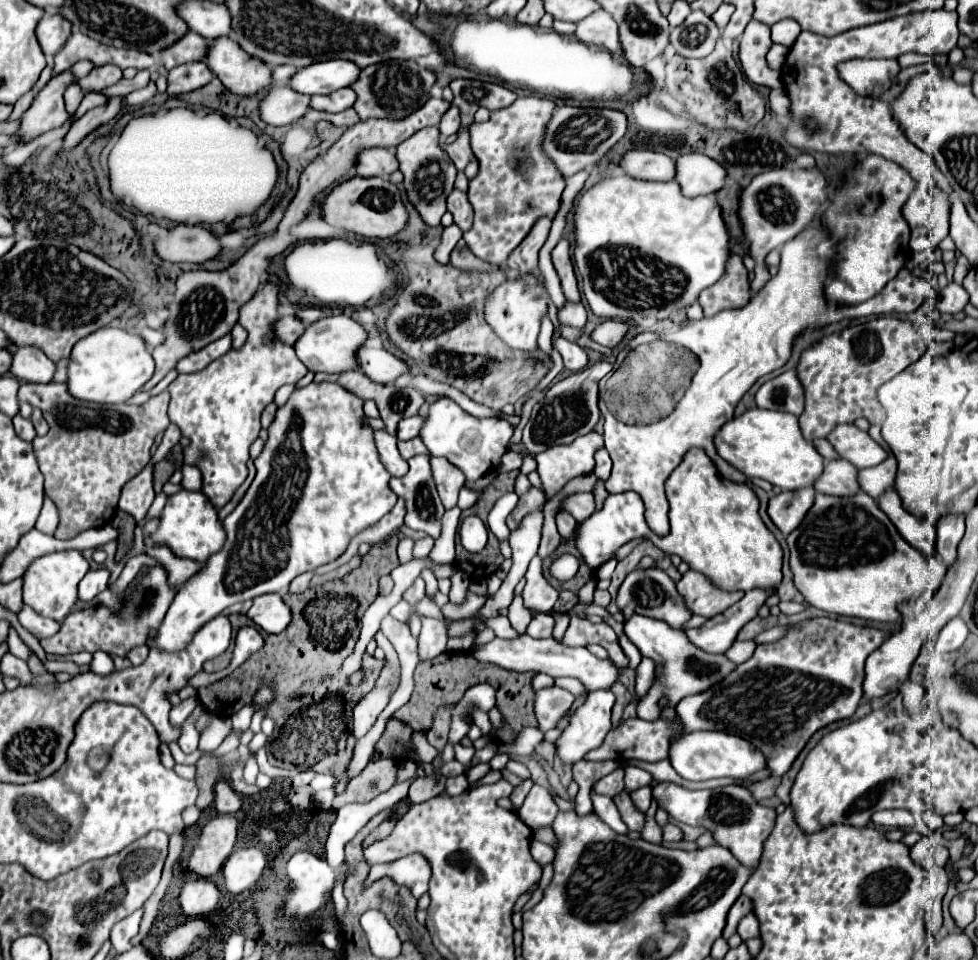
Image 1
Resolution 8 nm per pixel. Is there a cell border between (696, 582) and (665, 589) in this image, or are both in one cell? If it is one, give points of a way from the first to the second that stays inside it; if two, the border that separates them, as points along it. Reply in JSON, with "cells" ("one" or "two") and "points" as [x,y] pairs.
{"cells":"two","points":[[675,582],[678,593],[682,596],[682,601],[685,603],[685,606],[689,608],[690,613],[693,616]]}

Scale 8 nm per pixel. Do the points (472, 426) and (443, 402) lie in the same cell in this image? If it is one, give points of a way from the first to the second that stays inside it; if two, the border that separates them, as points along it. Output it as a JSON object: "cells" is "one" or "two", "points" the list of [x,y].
{"cells":"one","points":[[451,428]]}

